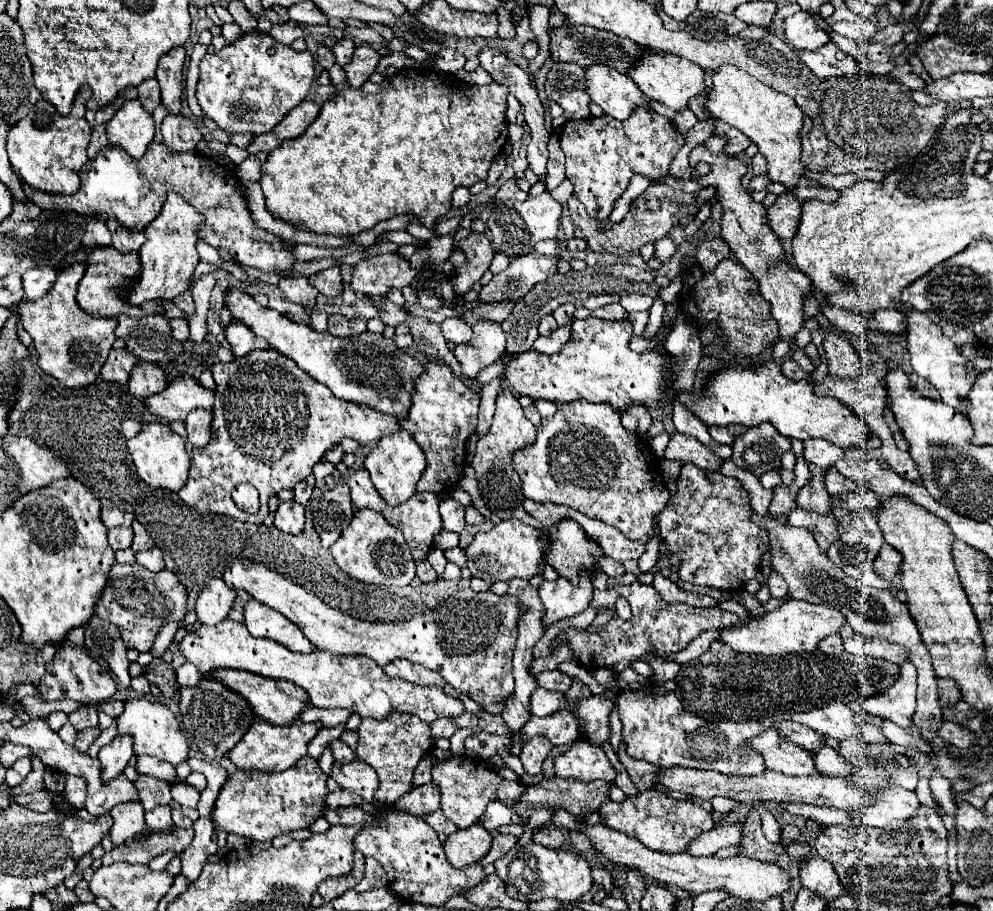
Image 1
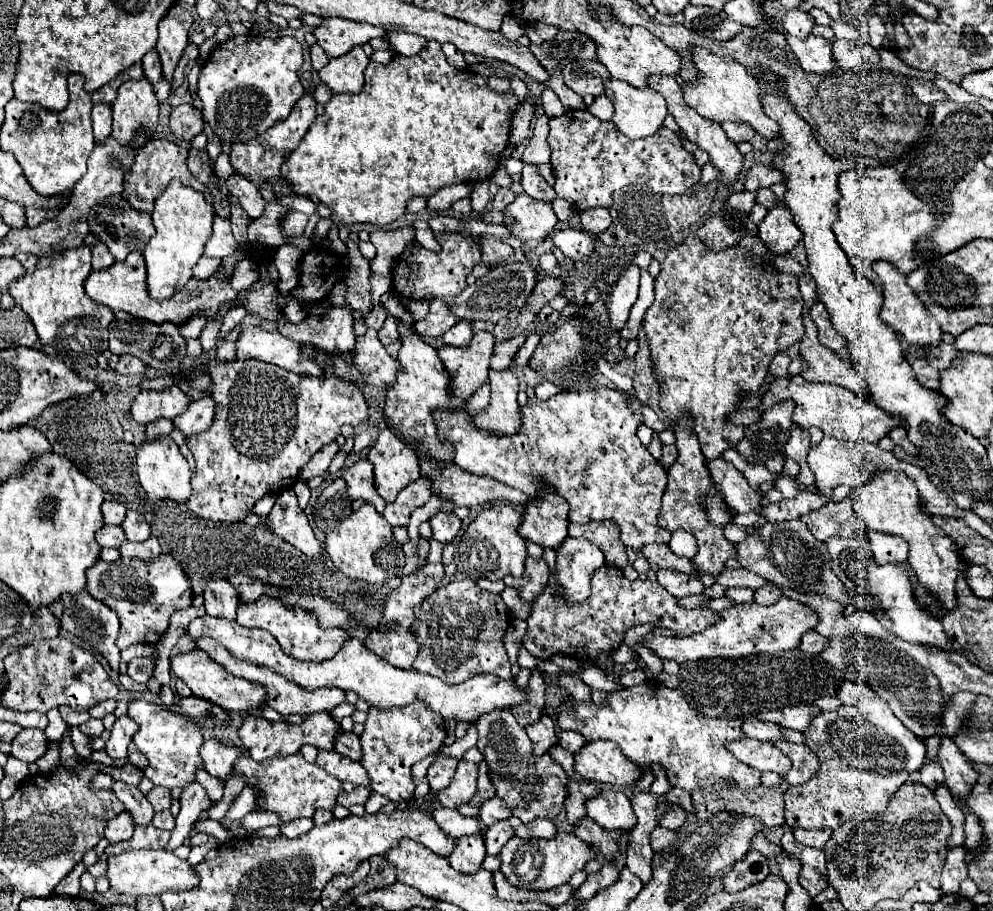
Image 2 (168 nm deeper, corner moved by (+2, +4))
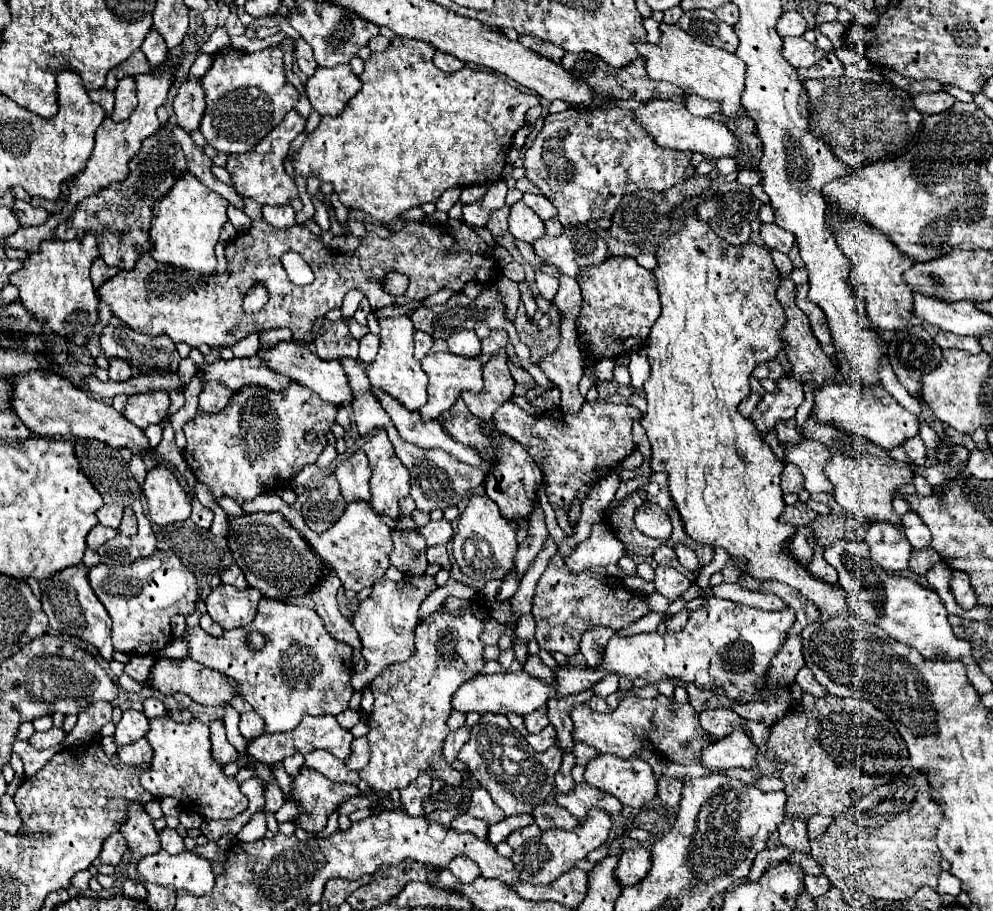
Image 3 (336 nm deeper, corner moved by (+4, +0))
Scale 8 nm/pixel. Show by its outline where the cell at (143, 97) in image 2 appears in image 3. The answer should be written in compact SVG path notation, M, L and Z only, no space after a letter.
M122 78L114 90L116 96L116 104L114 104L114 112L112 112L112 120L114 122L124 122L136 108L136 88L134 88L134 80L132 78Z

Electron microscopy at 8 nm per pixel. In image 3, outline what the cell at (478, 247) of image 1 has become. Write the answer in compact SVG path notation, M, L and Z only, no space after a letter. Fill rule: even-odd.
M260 218L252 222L248 232L238 234L230 244L230 262L224 274L212 274L204 282L204 278L198 280L192 272L158 264L142 254L132 270L118 272L96 292L100 300L112 308L114 316L124 320L136 332L148 336L168 334L174 342L186 342L196 348L200 344L234 346L252 330L272 328L290 328L296 340L310 340L312 322L328 310L338 308L346 292L352 288L360 288L370 300L370 306L380 310L390 304L404 306L410 300L424 300L442 288L462 292L470 280L480 284L492 284L496 280L498 264L494 258L470 252L450 252L452 248L454 240L444 226L408 222L400 232L394 232L388 238L368 234L362 238L362 244L354 254L342 254L326 248L306 226L296 224L286 230L276 230ZM290 250L298 252L314 270L316 280L312 284L296 286L288 280L280 258ZM394 270L408 270L410 276L410 286L402 296L392 296L384 290L384 280ZM376 278L380 278L380 282L376 282ZM258 282L268 288L270 300L264 310L248 316L242 310L242 298Z

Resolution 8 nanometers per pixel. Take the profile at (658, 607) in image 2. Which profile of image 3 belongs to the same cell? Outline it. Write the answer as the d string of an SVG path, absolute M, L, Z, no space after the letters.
M556 554L550 558L544 574L540 576L538 584L536 584L536 594L534 594L534 604L532 604L532 614L536 620L536 640L540 644L542 650L556 654L562 652L566 656L574 656L578 652L578 644L580 644L580 636L594 626L608 626L612 630L620 630L626 628L628 624L640 620L642 616L646 616L650 612L648 600L642 594L630 592L622 578L618 576L604 576L598 572L582 572L582 576L570 576L570 572L566 572L566 566L562 564L562 556Z

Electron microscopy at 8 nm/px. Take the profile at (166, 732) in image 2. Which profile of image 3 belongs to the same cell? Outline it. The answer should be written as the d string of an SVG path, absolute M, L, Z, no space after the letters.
M152 718L150 732L144 736L152 750L154 758L146 772L142 772L142 786L156 798L174 796L178 798L188 812L196 812L206 820L234 818L248 808L248 798L240 792L240 786L234 778L222 772L222 766L210 756L210 732L208 726L190 720L174 722L172 718Z

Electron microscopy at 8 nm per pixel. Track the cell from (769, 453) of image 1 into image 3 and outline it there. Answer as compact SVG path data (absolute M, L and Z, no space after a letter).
M784 376L778 380L780 392L778 394L764 394L758 408L752 412L752 422L762 434L768 434L774 430L774 424L778 420L794 418L796 408L804 400L804 388L796 380L790 380L790 376Z

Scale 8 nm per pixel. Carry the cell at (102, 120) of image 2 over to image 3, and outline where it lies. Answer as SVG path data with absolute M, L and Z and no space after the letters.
M100 88L100 90L94 90L94 92L88 92L90 100L92 102L98 102L104 110L106 110L106 116L112 114L112 108L114 108L114 94L106 88Z

